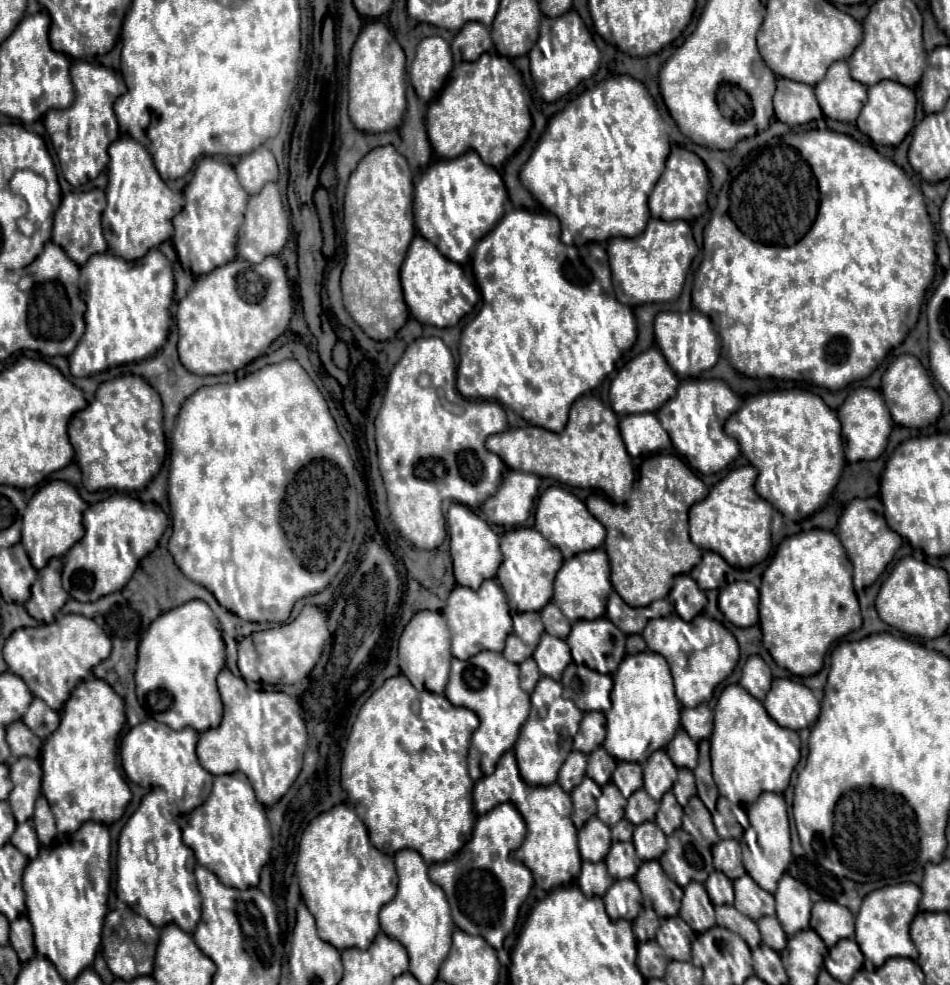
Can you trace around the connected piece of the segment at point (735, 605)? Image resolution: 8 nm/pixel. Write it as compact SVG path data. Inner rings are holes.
M748 581L726 585L718 595L718 607L736 627L752 627L758 623L758 589Z

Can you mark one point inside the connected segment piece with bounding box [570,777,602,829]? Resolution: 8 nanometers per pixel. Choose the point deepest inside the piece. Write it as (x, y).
(584, 797)

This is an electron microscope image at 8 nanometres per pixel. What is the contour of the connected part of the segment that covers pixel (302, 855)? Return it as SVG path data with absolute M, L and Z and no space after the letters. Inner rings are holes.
M334 805L330 811L318 815L312 819L312 823L306 827L302 839L300 839L298 861L296 861L296 875L300 883L300 893L310 909L310 913L316 919L318 937L326 943L332 943L338 951L348 947L368 947L376 933L380 931L378 913L396 895L396 867L392 863L390 855L384 855L382 851L376 851L368 839L368 831L364 823L358 819L358 815L348 805Z

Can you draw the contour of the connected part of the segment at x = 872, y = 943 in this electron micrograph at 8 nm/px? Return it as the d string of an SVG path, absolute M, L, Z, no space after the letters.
M914 883L888 885L882 889L876 889L864 897L860 913L856 917L856 923L858 923L856 935L858 937L854 937L854 939L860 945L860 951L864 951L864 957L870 959L876 967L884 965L884 961L890 957L918 959L918 951L908 933L912 919L918 913L918 903L920 903L920 887Z

